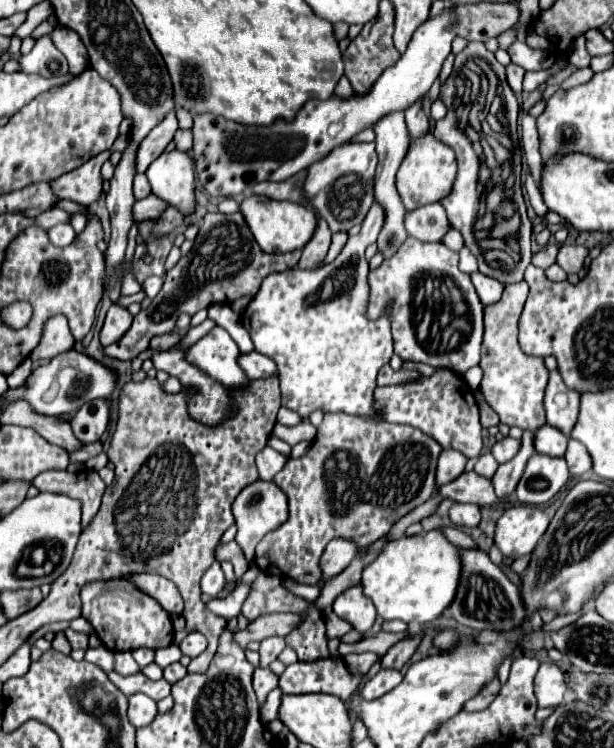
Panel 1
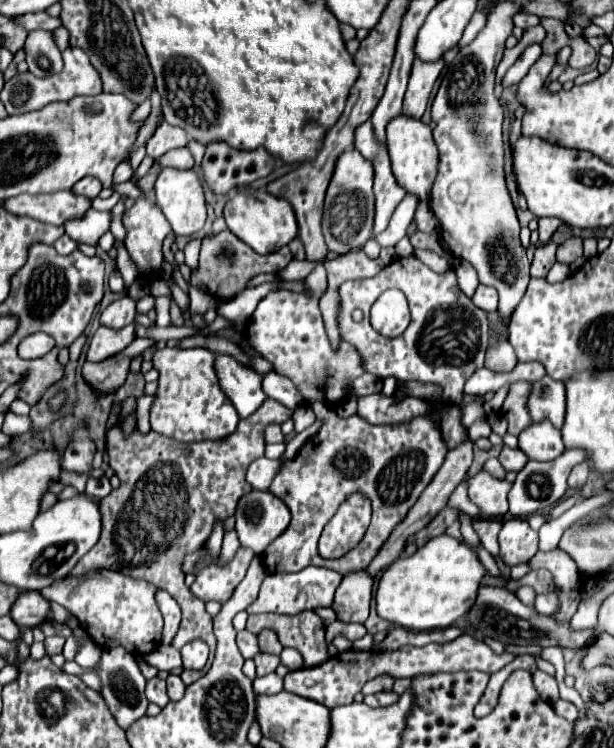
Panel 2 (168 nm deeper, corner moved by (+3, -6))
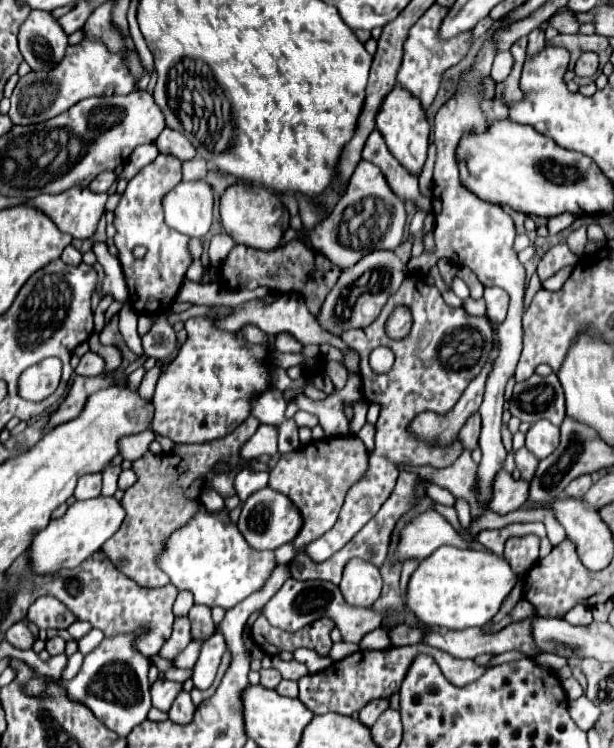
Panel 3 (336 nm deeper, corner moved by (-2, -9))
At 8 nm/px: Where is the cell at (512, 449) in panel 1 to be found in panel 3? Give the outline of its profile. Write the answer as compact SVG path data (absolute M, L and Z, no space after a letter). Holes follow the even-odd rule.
M522 447L522 449L516 453L516 467L520 469L522 479L524 479L524 481L530 481L530 479L534 477L536 467L538 467L538 459L536 459L526 447Z

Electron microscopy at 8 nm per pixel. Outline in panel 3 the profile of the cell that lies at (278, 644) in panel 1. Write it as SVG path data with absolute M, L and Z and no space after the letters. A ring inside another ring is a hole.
M262 669L260 671L260 685L266 687L266 689L276 689L278 683L282 681L282 675L276 671L276 669Z

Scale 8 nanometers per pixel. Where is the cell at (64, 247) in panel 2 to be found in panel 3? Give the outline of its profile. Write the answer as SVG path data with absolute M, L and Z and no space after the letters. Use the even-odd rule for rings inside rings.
M68 245L66 249L64 249L64 253L62 253L62 257L60 257L64 263L68 263L68 265L78 265L78 263L82 263L82 253L78 251L78 249L74 249L72 245Z

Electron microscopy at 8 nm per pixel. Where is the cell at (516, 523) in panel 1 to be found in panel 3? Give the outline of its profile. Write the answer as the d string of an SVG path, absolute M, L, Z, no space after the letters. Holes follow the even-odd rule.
M536 535L512 537L506 541L504 559L510 563L512 571L518 571L518 575L524 575L538 561L538 545L540 545L540 539Z

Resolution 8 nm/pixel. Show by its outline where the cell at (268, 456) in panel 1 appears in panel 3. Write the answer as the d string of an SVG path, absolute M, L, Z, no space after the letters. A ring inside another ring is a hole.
M242 469L242 471L238 471L238 477L234 477L234 489L236 489L236 495L240 497L240 501L244 501L254 491L258 491L266 485L268 485L268 473L264 473L264 471Z

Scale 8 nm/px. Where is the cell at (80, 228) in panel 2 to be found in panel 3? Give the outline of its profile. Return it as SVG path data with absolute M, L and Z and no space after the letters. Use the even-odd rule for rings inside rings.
M96 243L94 245L94 253L98 257L98 263L104 269L104 279L102 279L102 287L100 287L102 297L112 295L114 301L126 303L128 301L128 287L126 287L126 281L124 281L124 275L122 275L122 267L120 267L118 259L108 253L104 243Z

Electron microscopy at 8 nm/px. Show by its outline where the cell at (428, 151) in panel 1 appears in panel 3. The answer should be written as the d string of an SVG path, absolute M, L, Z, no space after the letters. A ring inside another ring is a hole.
M396 85L382 101L380 111L376 115L376 127L382 133L382 137L386 139L386 145L390 149L390 153L414 175L418 175L424 167L426 161L426 151L428 151L428 135L430 135L430 125L426 121L424 109L420 105L420 101L410 95L410 91L406 91L402 85Z

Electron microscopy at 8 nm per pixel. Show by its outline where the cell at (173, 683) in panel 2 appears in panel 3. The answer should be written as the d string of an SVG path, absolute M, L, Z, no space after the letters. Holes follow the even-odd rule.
M180 691L178 699L172 703L172 709L168 711L168 715L170 715L170 719L172 719L174 723L186 725L186 723L190 723L190 719L194 717L194 711L196 711L196 707L194 707L194 703L192 703L192 699L190 699L190 693Z

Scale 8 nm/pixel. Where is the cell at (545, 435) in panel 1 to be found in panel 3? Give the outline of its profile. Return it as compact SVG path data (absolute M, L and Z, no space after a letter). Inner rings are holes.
M550 421L534 423L526 433L526 447L538 459L546 459L558 447L558 441L560 441L560 431Z

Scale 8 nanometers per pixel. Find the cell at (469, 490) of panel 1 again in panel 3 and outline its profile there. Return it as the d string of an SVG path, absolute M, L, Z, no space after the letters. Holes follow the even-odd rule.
M504 469L494 479L494 497L490 501L490 511L498 515L506 515L510 511L520 509L526 503L530 485L524 479L512 479Z

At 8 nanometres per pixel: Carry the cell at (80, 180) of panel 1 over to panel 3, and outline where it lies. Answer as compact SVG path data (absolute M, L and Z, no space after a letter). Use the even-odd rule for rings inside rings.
M106 171L106 173L98 175L98 177L90 183L90 189L96 191L96 193L102 193L102 191L108 193L110 187L114 185L114 181L116 181L116 173L114 173L114 171Z

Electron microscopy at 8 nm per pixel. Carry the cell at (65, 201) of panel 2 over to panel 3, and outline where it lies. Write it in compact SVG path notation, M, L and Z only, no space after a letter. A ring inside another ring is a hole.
M72 187L58 195L38 195L28 201L44 211L60 231L76 239L90 239L104 213L108 193L94 193L88 187Z

